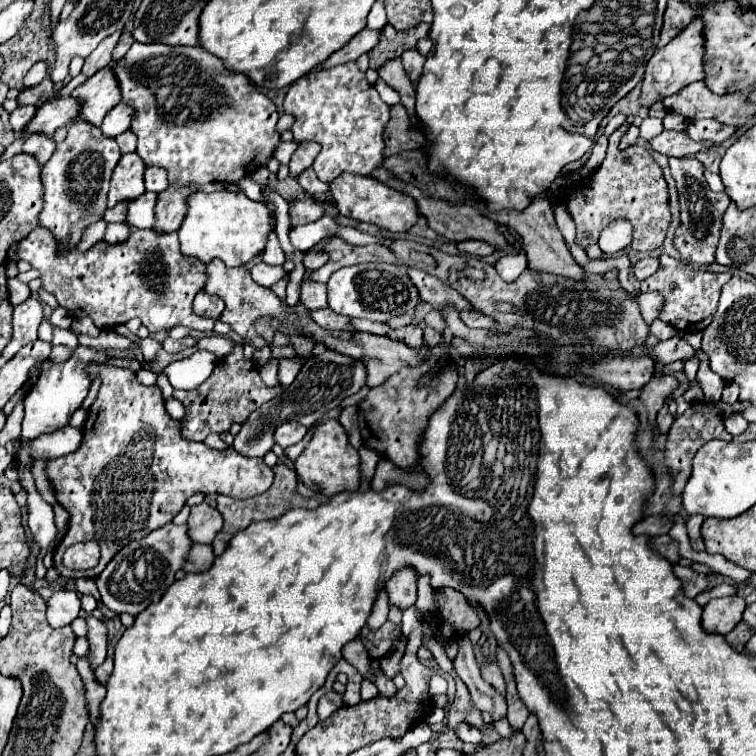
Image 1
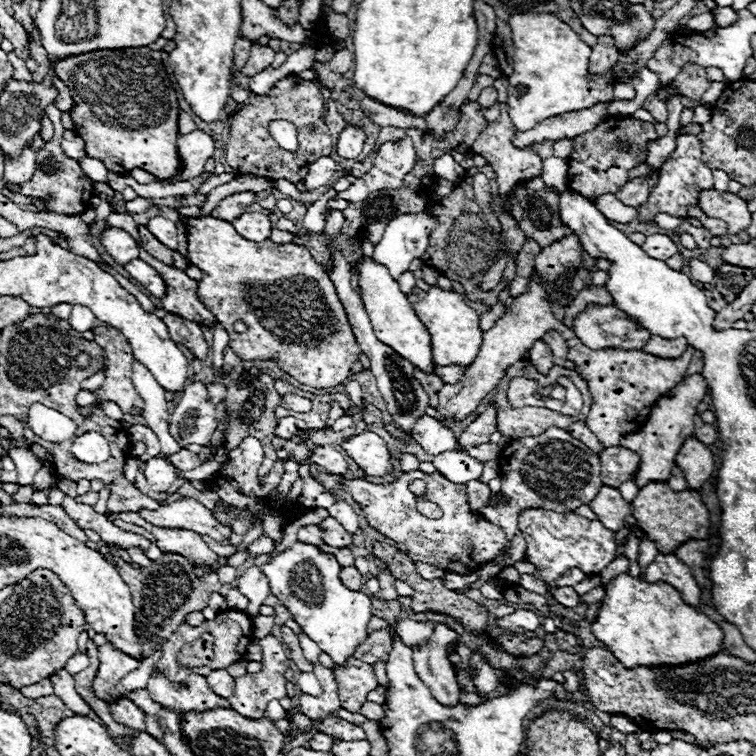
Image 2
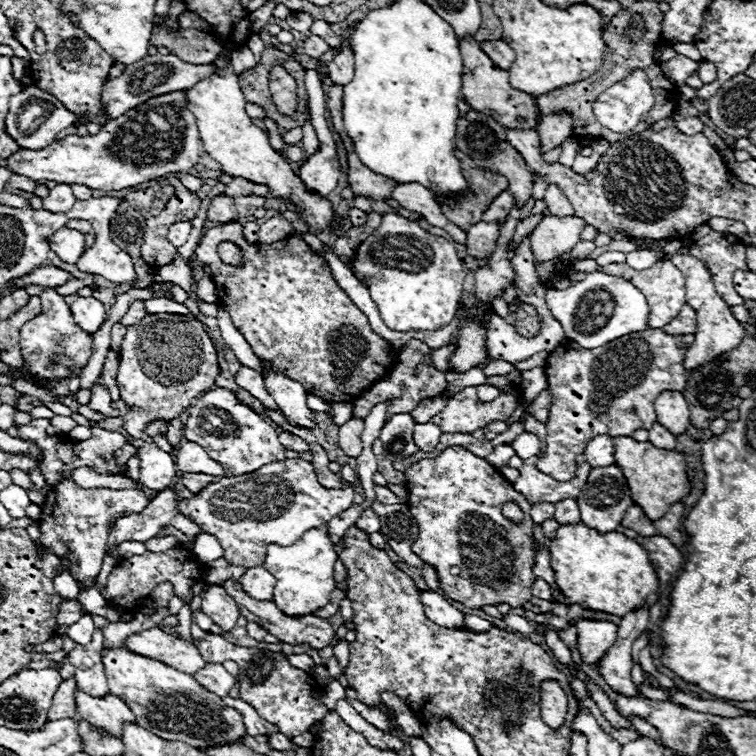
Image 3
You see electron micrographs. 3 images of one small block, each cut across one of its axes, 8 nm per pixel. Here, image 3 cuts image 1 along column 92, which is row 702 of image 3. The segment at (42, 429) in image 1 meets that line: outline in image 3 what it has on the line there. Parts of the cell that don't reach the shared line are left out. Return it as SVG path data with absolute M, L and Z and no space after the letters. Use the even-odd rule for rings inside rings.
M348 688L348 690L346 690L346 700L348 700L348 702L356 708L356 712L358 712L362 718L366 718L372 726L376 726L376 728L380 728L380 730L394 730L394 726L388 724L388 714L386 714L384 710L376 710L376 708L372 708L372 706L362 704L362 702L356 698L356 690L354 690L354 688Z

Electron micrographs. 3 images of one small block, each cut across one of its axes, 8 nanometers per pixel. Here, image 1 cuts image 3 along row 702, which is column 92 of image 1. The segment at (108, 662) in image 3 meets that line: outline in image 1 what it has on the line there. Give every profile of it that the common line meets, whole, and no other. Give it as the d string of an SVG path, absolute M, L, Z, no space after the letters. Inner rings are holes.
M74 122L74 126L68 128L66 140L56 144L52 158L42 166L44 206L38 214L38 224L54 234L60 244L60 252L76 248L82 240L82 232L90 224L102 220L106 212L108 182L120 156L116 140L102 138L100 128L86 126L86 122Z

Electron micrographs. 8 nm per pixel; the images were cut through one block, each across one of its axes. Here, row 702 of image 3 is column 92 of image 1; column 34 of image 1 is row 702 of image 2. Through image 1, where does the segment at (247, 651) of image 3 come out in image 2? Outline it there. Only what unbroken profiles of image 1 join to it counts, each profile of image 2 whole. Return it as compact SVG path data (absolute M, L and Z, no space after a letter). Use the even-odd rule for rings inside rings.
M266 636L262 640L258 640L258 644L262 646L262 652L264 652L264 658L262 658L262 670L254 674L246 673L240 678L234 678L234 694L230 698L226 698L230 702L230 706L246 716L246 718L262 718L264 712L266 712L266 706L270 700L280 700L280 698L286 698L286 680L284 680L284 672L288 670L286 662L288 656L282 648L282 644L278 642L276 636Z

